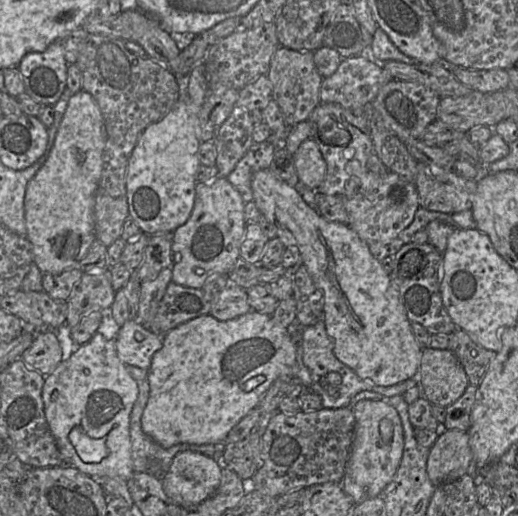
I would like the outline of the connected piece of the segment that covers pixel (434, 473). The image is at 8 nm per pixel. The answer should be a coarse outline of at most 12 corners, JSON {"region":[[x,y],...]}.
{"region":[[446,430],[430,448],[435,486],[476,469],[466,431]]}

